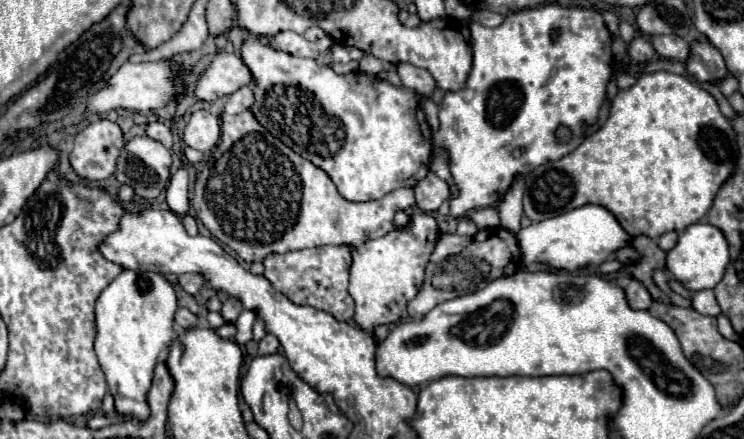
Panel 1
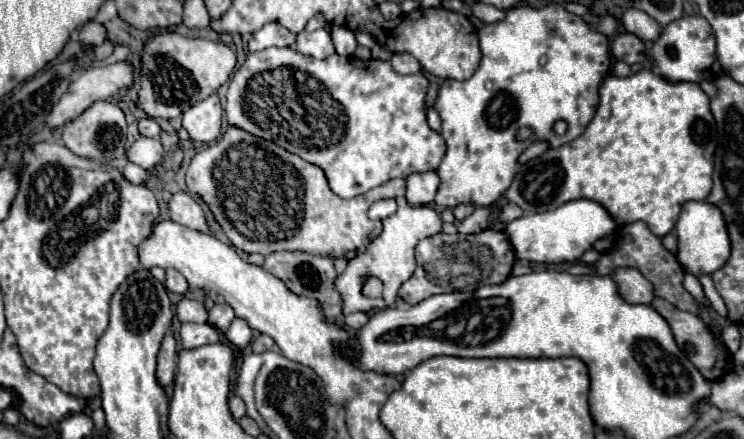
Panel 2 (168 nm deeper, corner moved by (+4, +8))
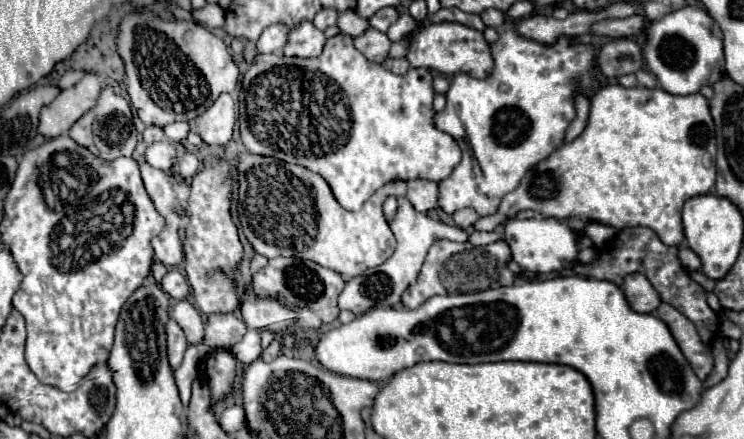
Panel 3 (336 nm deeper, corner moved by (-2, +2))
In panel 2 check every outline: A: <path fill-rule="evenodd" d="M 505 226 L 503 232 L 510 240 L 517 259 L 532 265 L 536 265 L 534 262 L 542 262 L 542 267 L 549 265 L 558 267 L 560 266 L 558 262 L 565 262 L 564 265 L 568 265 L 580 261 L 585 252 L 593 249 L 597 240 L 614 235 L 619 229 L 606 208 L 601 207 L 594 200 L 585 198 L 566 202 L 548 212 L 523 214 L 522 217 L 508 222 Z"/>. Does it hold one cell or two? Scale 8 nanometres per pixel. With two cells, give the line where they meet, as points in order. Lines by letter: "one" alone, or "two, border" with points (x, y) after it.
A: one

